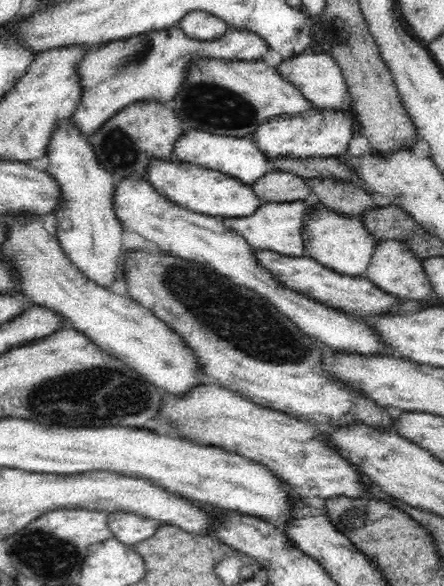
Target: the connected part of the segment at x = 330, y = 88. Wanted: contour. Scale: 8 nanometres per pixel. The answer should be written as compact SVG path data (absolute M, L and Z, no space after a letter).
M304 51L303 54L295 54L287 58L276 68L279 76L283 77L288 83L295 85L296 89L311 102L311 105L319 109L346 109L348 108L348 86L346 85L342 70L330 57L330 54L315 54L311 51Z

